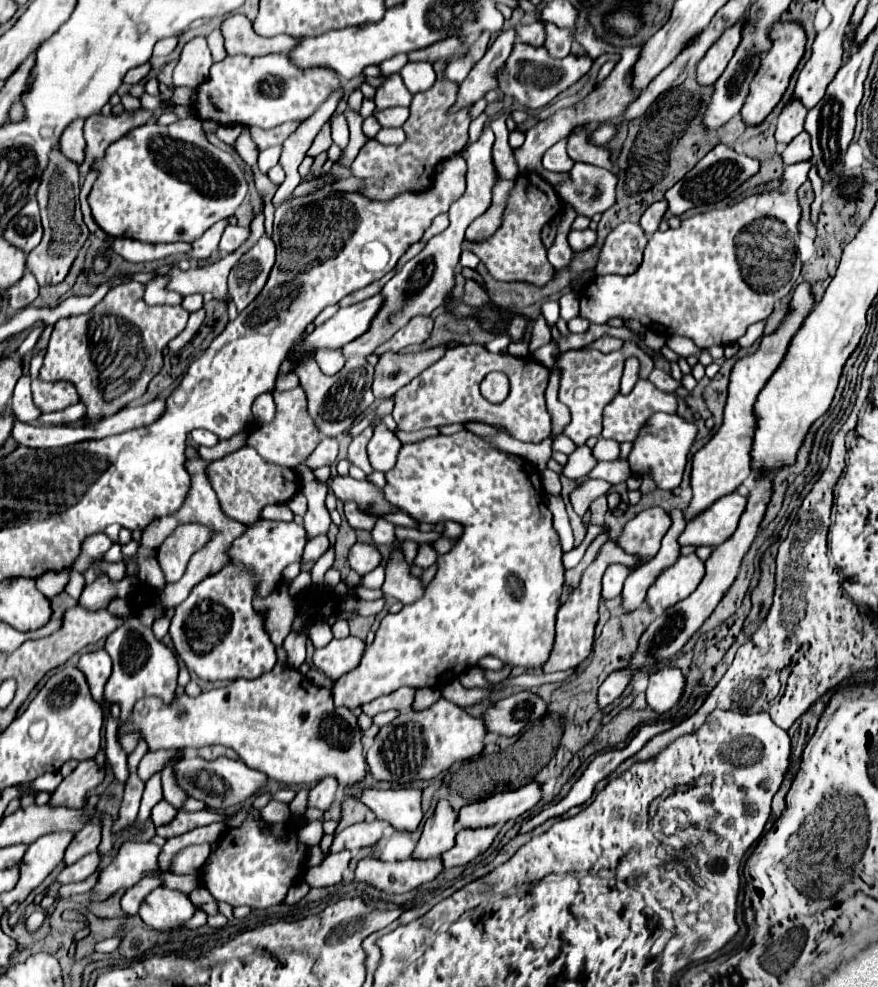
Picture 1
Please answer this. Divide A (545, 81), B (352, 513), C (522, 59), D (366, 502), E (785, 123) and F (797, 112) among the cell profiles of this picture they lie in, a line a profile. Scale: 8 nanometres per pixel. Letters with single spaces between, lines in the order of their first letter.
A C
B
D
E F

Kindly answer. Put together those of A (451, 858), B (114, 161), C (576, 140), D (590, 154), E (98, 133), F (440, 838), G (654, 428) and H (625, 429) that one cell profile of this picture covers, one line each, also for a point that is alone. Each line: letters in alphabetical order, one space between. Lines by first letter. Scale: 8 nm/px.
A
B
C D
E
F
G
H

